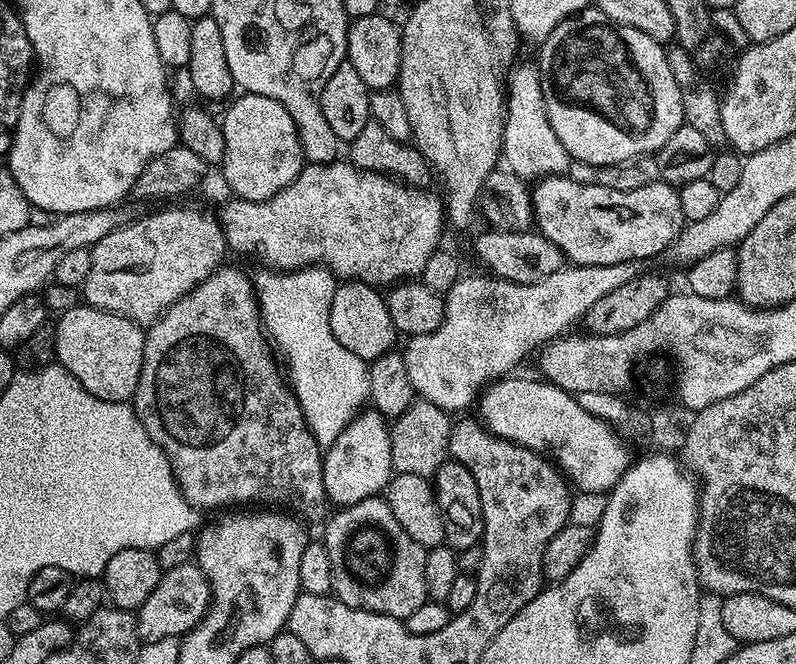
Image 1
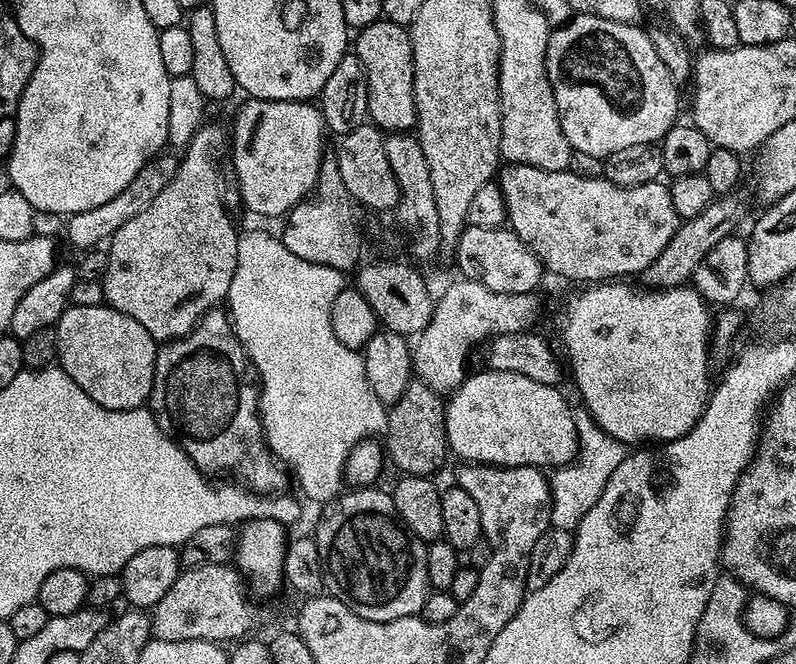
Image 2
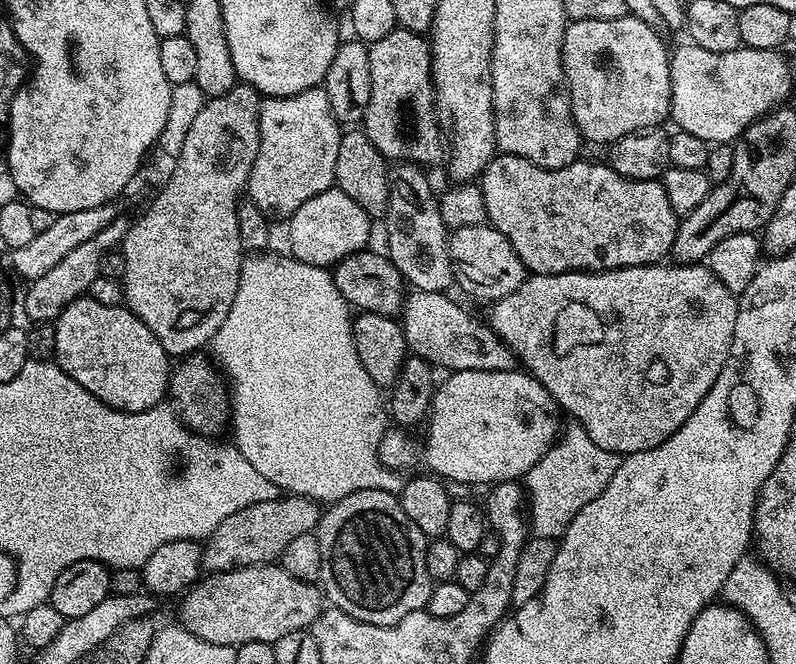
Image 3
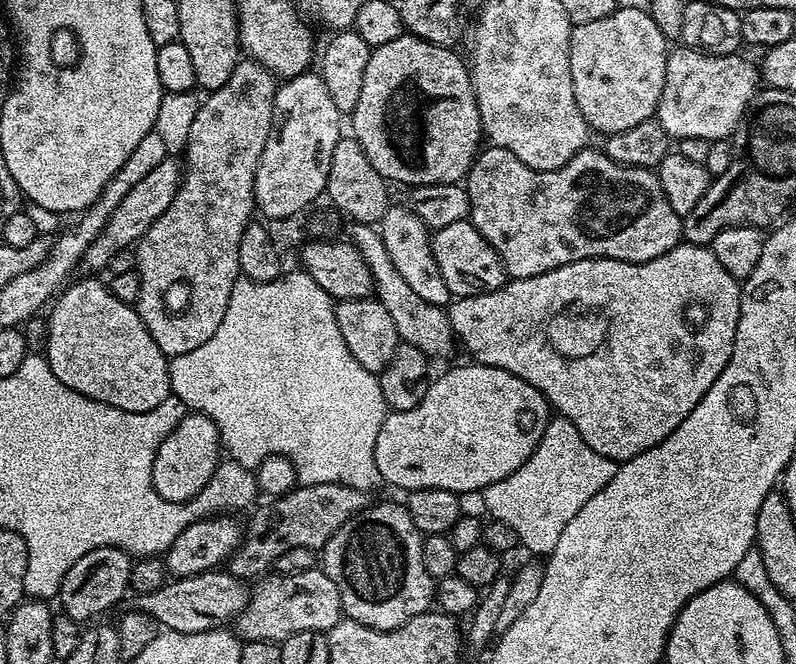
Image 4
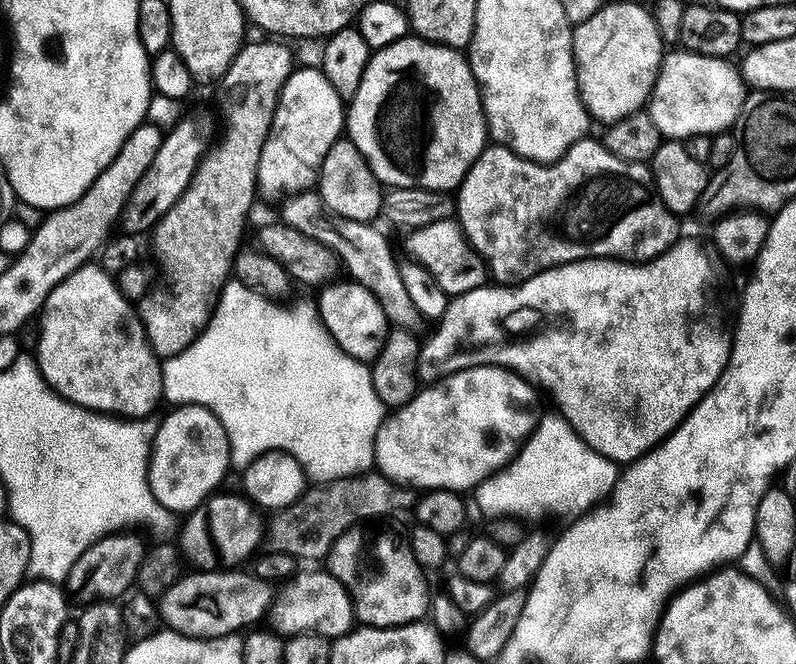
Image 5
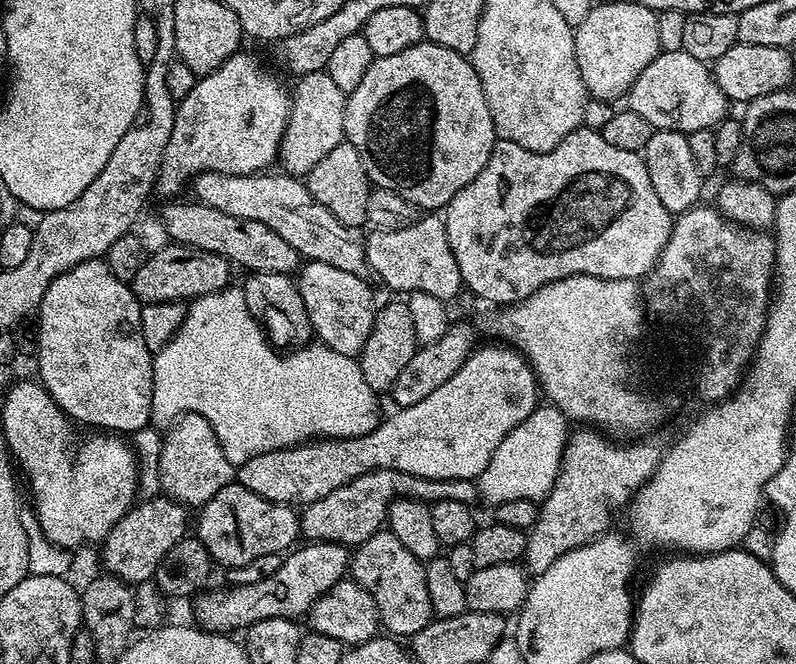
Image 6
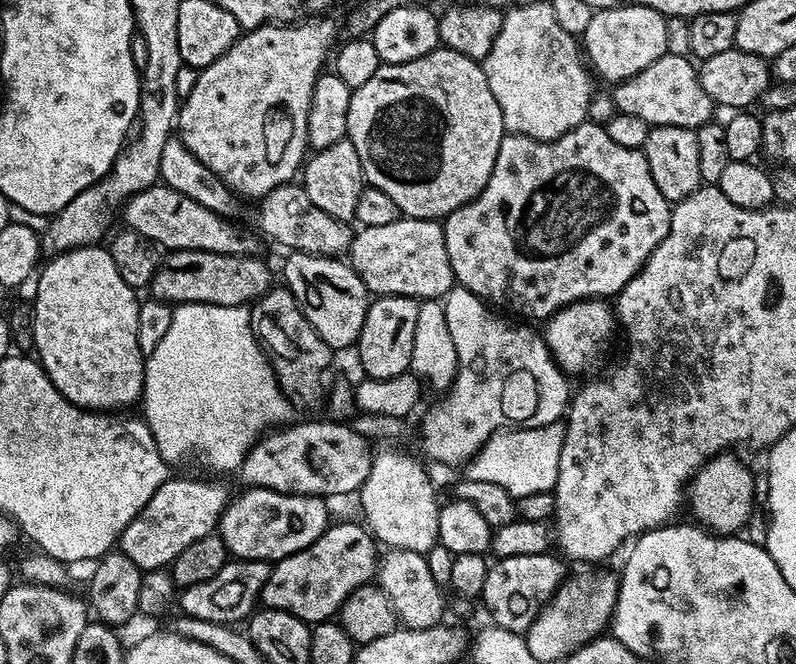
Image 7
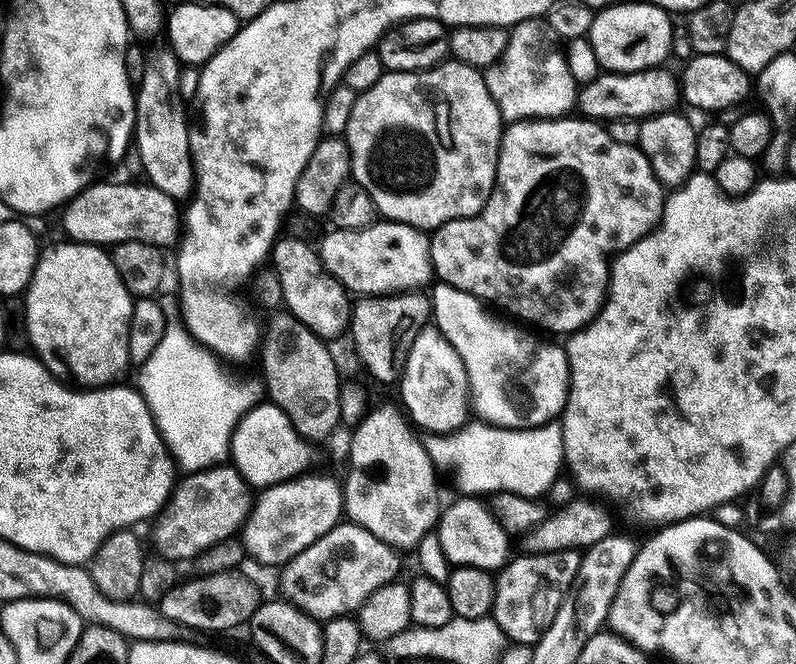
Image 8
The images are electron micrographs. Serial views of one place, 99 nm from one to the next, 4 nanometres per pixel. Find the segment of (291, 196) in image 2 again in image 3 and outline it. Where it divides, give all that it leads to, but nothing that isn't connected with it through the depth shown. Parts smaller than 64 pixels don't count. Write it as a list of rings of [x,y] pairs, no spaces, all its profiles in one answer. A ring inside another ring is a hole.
[[[323,87],[302,90],[293,96],[274,96],[265,99],[260,105],[260,145],[258,146],[258,154],[254,158],[252,169],[248,175],[247,199],[265,214],[273,214],[272,212],[280,211],[284,211],[284,214],[290,214],[294,210],[298,210],[298,206],[302,206],[302,202],[306,202],[306,198],[314,198],[314,194],[322,194],[322,190],[333,187],[336,178],[336,163],[338,162],[338,146],[340,145],[341,135],[341,125],[336,123],[334,114],[330,110],[330,102],[326,98]]]

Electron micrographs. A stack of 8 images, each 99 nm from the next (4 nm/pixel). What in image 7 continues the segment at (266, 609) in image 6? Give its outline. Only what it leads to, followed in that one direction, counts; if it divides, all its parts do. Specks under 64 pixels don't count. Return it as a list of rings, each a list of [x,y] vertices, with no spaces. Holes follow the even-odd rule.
[[[338,522],[338,524],[333,523],[329,526],[310,546],[290,554],[285,560],[275,561],[272,564],[270,578],[260,595],[260,600],[263,607],[289,612],[311,626],[333,619],[350,593],[351,590],[348,589],[348,522]]]

